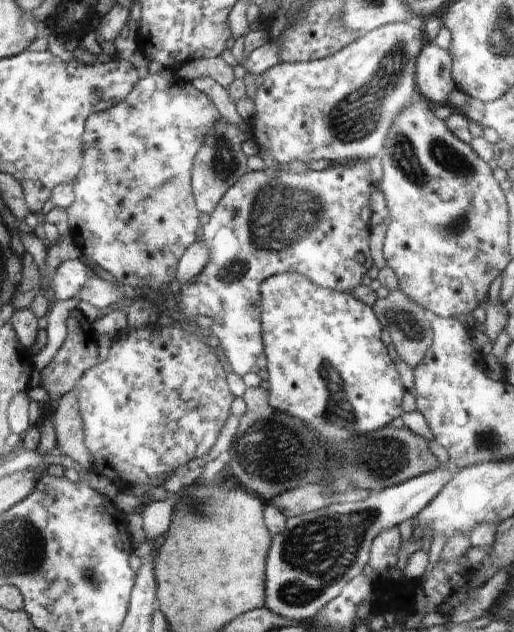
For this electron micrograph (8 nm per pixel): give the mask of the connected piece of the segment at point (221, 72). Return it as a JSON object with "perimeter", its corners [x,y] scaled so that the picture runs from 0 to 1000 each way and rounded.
{"perimeter":[[[428,89],[362,97],[342,114],[342,119],[366,128],[389,122],[409,122],[442,142],[457,123],[453,106]]]}

